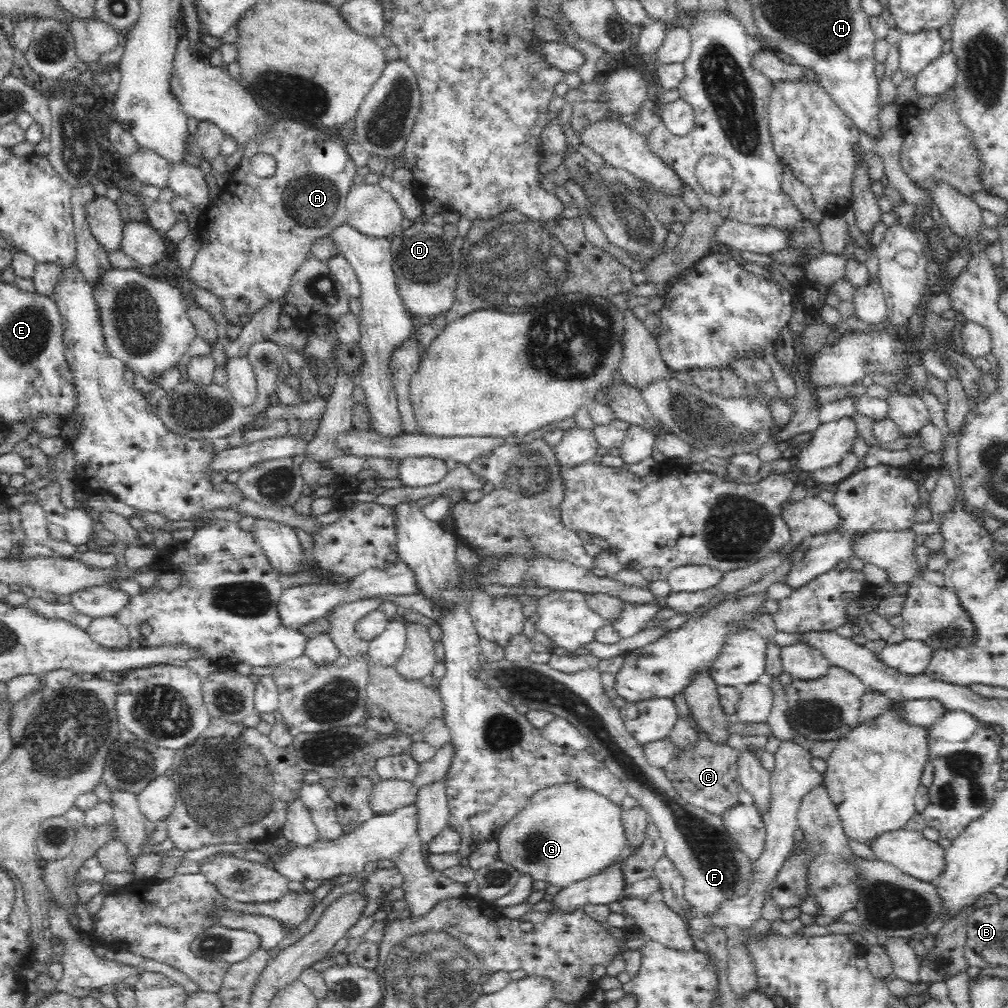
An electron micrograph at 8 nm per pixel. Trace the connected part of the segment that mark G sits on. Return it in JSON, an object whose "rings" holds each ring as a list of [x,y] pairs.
{"rings":[[[555,784],[535,792],[507,824],[500,830],[497,842],[501,861],[514,866],[521,873],[530,873],[533,880],[564,888],[612,864],[620,856],[628,856],[628,845],[622,827],[622,807],[608,800],[602,793],[579,784]]]}

